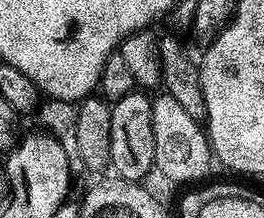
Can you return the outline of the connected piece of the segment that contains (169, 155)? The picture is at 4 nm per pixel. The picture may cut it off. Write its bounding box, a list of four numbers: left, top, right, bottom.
[152,94,212,185]

